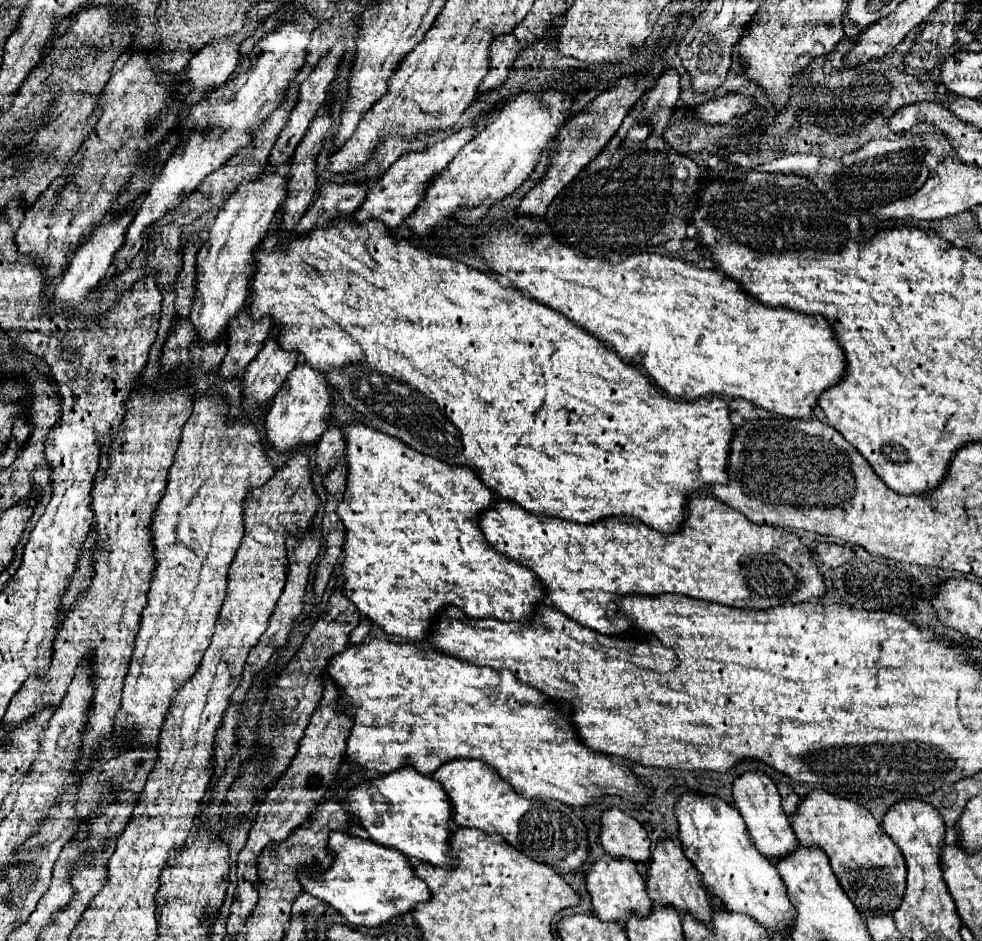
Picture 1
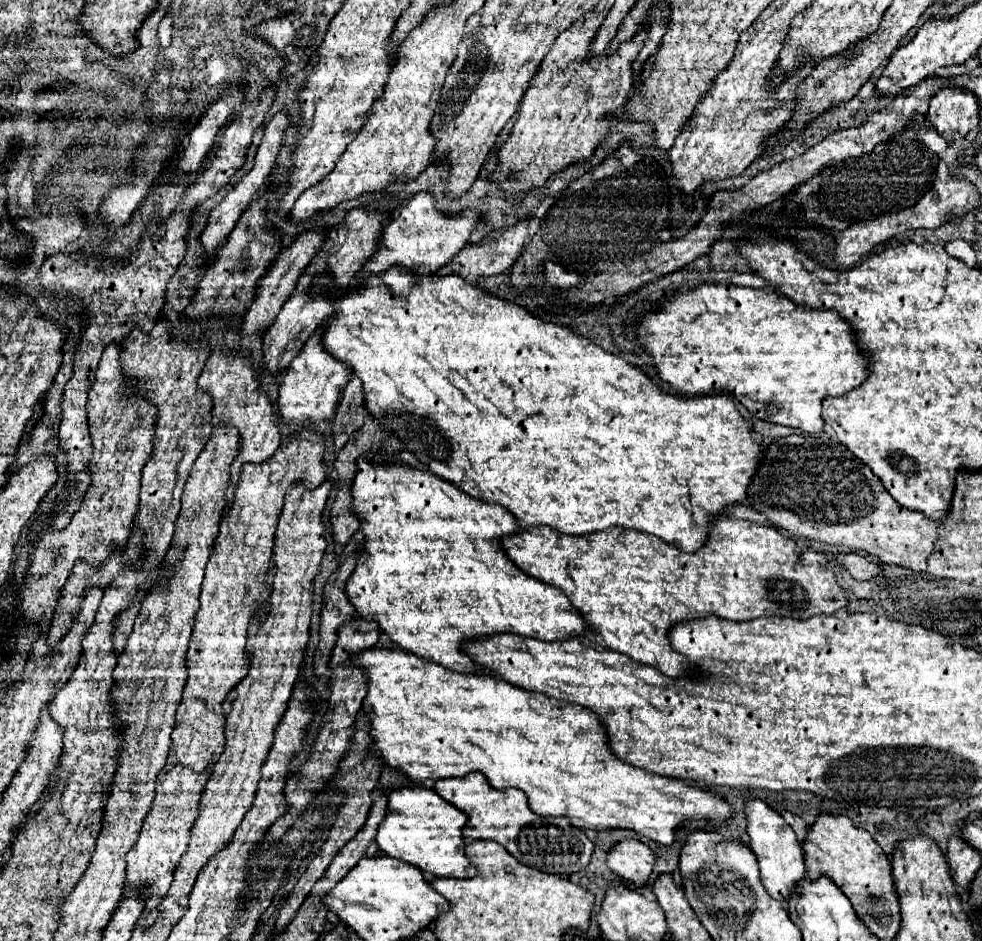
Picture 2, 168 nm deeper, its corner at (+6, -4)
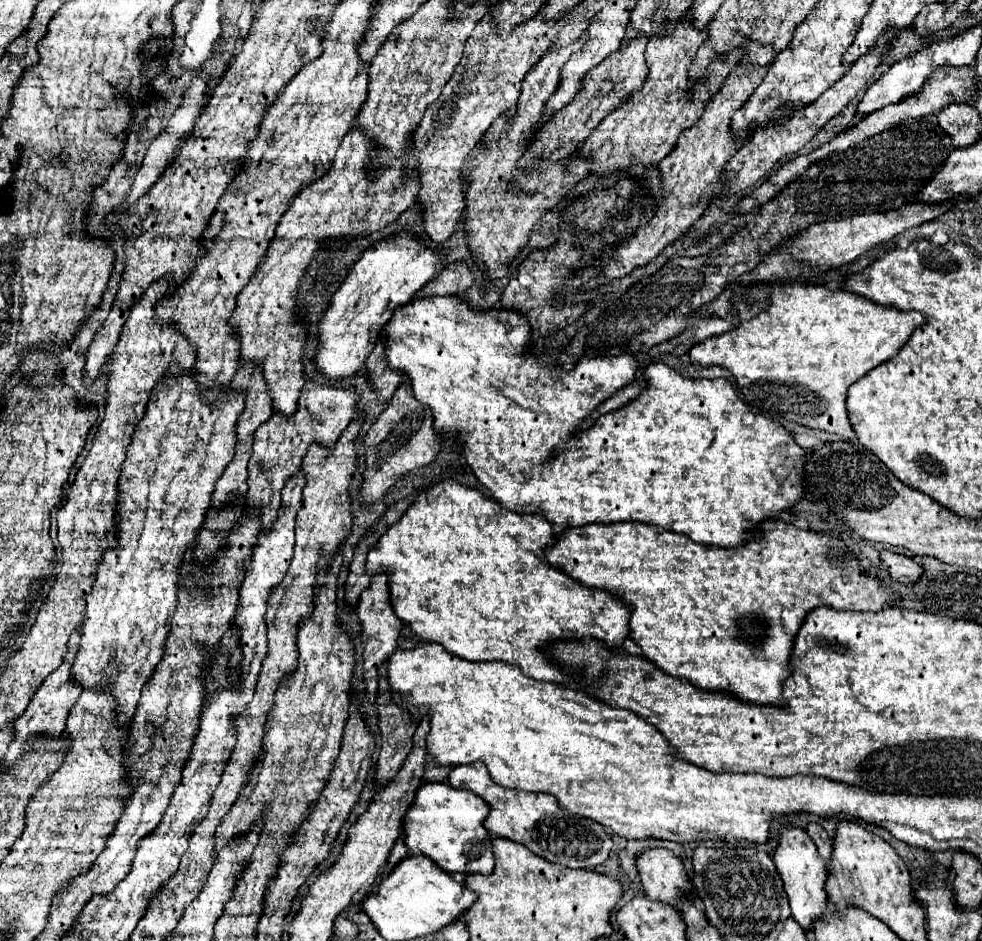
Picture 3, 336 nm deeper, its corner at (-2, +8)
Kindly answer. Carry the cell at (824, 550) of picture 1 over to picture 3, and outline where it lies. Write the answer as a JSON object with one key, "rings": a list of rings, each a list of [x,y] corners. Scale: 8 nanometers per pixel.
{"rings":[[[883,550],[879,558],[883,566],[887,566],[891,578],[899,584],[913,584],[923,574],[923,568],[909,556],[901,556],[901,554]]]}

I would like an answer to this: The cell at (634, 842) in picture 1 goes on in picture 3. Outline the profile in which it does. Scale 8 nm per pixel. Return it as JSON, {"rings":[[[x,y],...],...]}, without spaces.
{"rings":[[[645,848],[635,858],[641,884],[651,900],[661,900],[671,906],[693,886],[687,878],[683,862],[667,848]]]}

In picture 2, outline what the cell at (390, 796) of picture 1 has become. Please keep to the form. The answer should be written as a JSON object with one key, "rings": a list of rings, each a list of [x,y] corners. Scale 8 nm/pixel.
{"rings":[[[399,788],[389,794],[387,816],[377,830],[377,844],[387,856],[405,860],[435,878],[473,878],[477,870],[465,856],[465,824],[467,814],[445,802],[435,790]]]}

